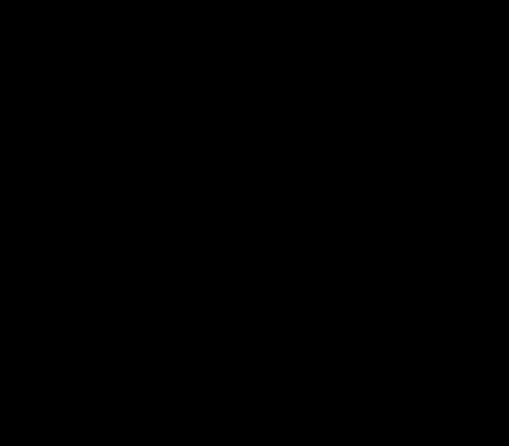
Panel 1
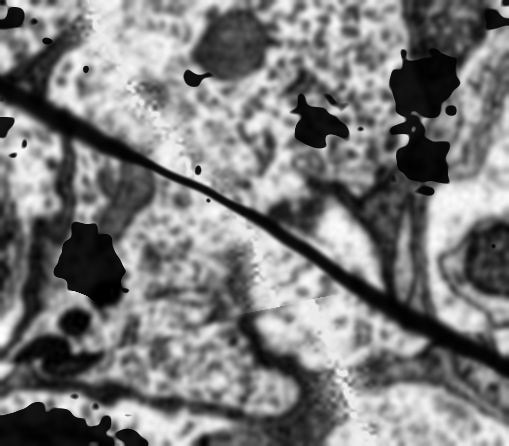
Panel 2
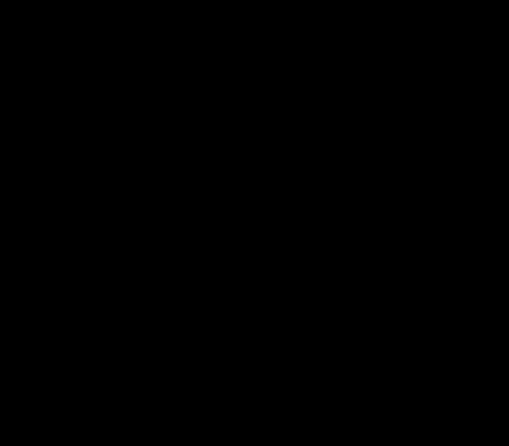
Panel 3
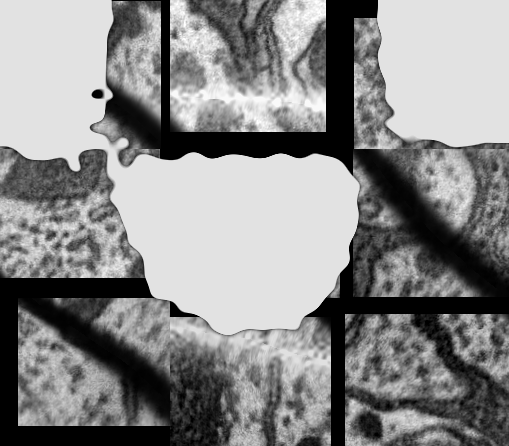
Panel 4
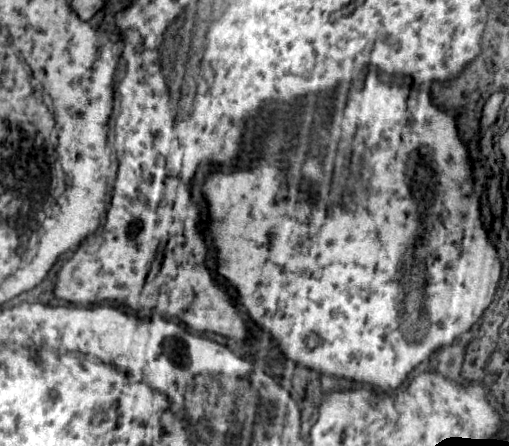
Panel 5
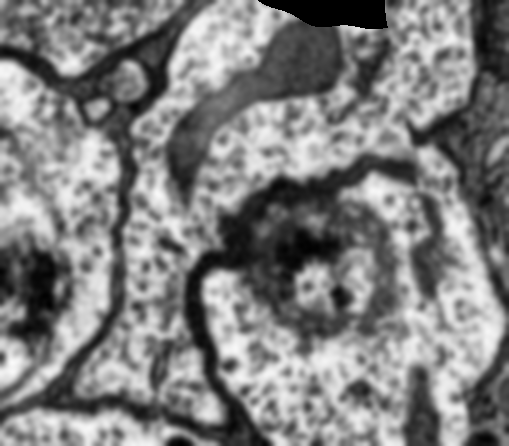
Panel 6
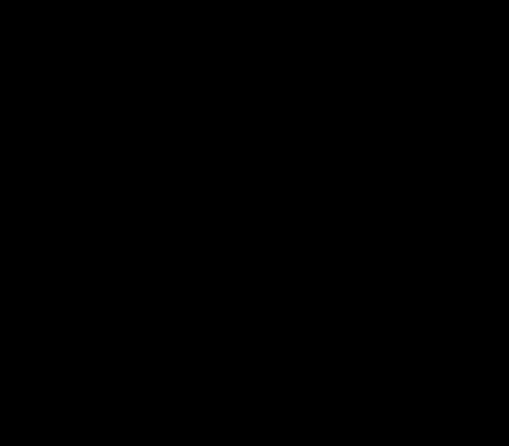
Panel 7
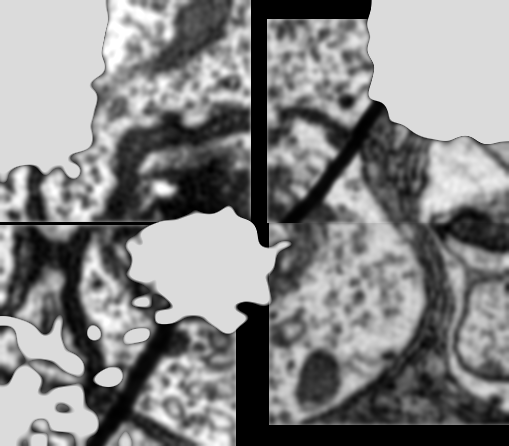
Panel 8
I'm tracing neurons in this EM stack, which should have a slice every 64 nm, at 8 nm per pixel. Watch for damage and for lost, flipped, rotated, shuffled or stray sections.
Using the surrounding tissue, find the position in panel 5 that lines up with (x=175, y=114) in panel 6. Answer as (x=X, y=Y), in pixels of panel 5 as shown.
(x=171, y=10)

